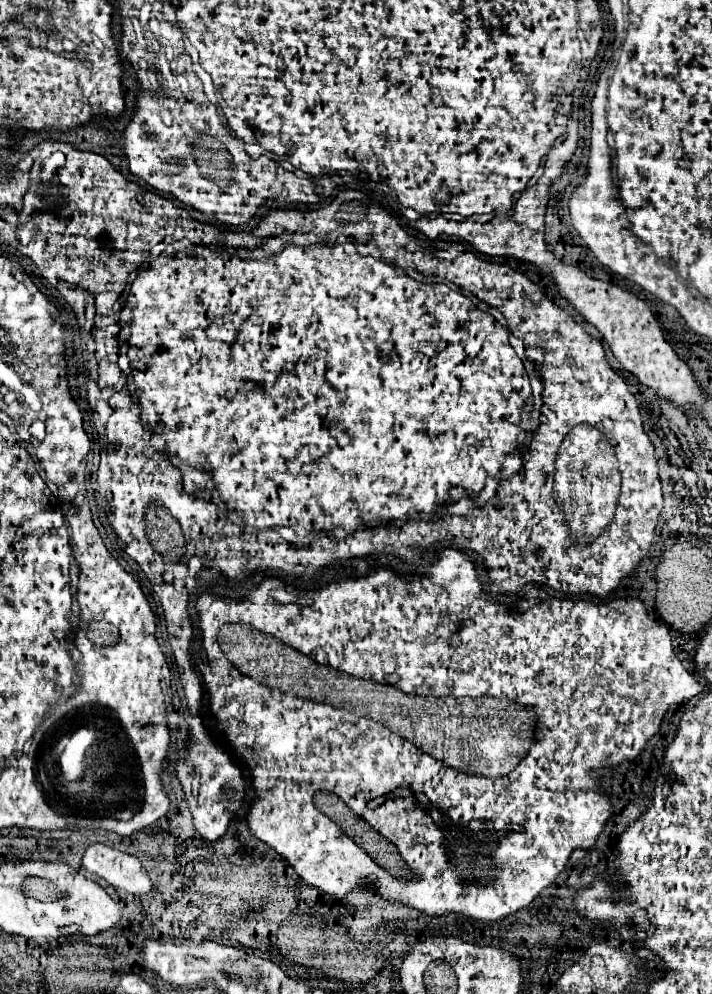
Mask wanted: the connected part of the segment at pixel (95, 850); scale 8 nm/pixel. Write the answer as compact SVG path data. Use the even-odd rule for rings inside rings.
M92 843L82 859L82 867L110 883L112 887L124 889L134 895L142 895L150 891L150 879L142 869L140 859L116 851L102 843Z

